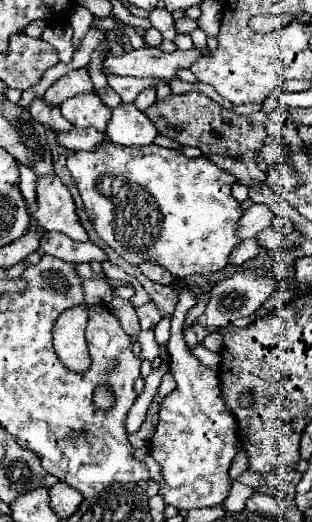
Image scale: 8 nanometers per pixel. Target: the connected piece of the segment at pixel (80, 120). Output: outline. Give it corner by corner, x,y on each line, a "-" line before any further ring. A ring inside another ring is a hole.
96,92
72,96
66,102
62,102
60,110
62,110
62,116
76,128
94,126
100,132
106,130
106,124
112,114
112,110
100,100

